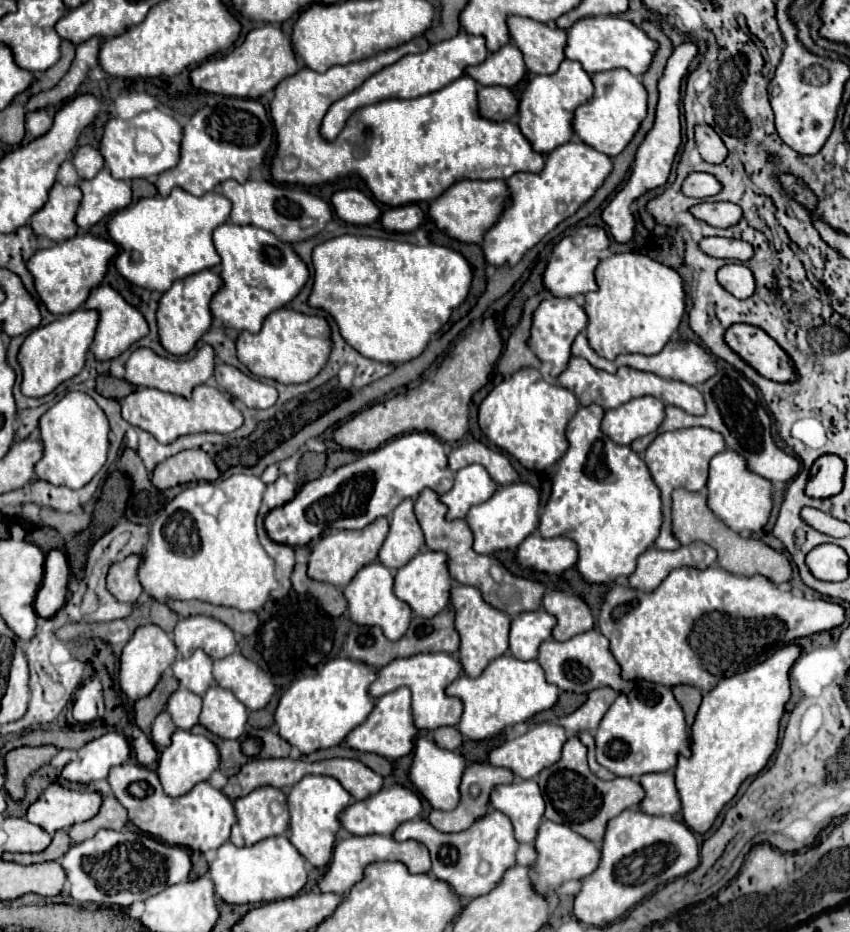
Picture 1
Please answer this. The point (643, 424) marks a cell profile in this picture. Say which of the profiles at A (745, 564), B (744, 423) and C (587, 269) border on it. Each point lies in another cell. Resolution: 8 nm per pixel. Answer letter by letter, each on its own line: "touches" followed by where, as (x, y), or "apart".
A: apart
B: touches (662, 420)
C: apart

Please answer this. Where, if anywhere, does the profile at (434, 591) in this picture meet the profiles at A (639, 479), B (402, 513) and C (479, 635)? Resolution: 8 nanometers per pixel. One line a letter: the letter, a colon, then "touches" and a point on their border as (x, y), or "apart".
A: apart
B: touches (410, 560)
C: touches (450, 594)

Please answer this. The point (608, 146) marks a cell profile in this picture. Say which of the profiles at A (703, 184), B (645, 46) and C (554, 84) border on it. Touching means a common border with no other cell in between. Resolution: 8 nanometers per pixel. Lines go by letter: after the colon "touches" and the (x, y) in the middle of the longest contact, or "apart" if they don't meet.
A: apart
B: touches (618, 67)
C: touches (580, 105)

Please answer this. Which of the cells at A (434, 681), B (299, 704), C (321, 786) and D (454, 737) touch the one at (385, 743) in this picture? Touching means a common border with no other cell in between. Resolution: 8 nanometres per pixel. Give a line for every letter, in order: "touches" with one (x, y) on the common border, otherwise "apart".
A: touches (411, 703)
B: touches (361, 723)
C: apart
D: apart

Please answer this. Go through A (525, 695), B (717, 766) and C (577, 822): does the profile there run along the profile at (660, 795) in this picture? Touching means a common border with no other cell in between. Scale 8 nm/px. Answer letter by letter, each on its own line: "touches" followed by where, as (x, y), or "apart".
A: apart
B: touches (677, 792)
C: touches (643, 790)

